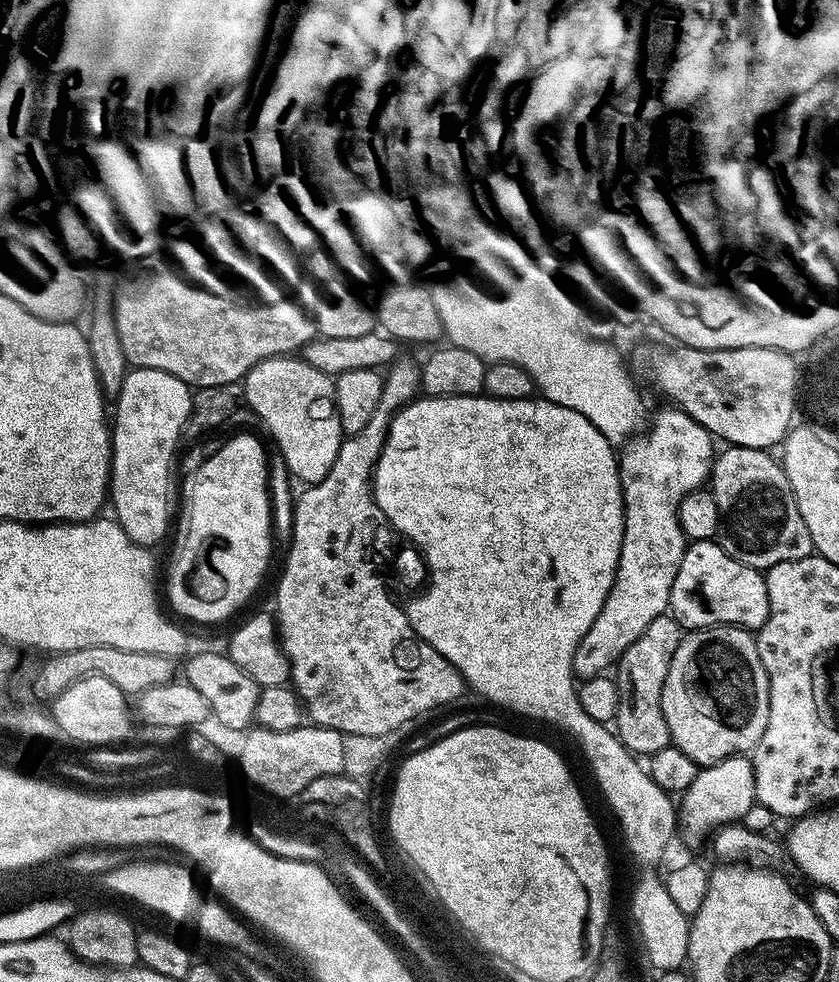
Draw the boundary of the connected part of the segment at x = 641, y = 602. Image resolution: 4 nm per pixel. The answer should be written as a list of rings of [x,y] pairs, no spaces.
[[[675,406],[665,407],[653,420],[651,417],[643,434],[633,436],[623,445],[618,456],[620,485],[624,499],[622,550],[618,558],[614,586],[610,586],[610,594],[602,610],[598,610],[598,618],[594,618],[594,626],[586,630],[586,638],[578,642],[578,650],[574,654],[572,671],[581,681],[593,680],[596,676],[605,675],[619,661],[620,655],[630,646],[634,646],[638,638],[642,638],[642,630],[646,630],[646,626],[650,626],[654,618],[663,616],[669,611],[674,578],[678,578],[678,566],[682,566],[686,547],[686,537],[678,522],[678,506],[682,498],[686,498],[686,494],[703,489],[712,475],[714,437],[683,409]]]

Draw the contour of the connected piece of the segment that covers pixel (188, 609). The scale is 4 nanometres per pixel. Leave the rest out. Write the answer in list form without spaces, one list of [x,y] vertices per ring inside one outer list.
[[[236,436],[233,440],[224,440],[220,448],[191,477],[192,493],[188,496],[188,529],[184,532],[184,545],[180,548],[180,553],[176,556],[176,561],[172,564],[172,573],[168,576],[168,600],[172,603],[172,608],[180,616],[185,616],[188,620],[197,620],[200,624],[216,624],[219,620],[224,620],[227,616],[232,616],[236,608],[240,608],[256,592],[256,587],[260,584],[260,579],[264,576],[264,571],[268,568],[268,559],[274,553],[274,537],[272,535],[272,505],[270,503],[270,489],[268,486],[268,470],[270,467],[269,457],[264,457],[264,448],[260,445],[260,440],[256,436]]]

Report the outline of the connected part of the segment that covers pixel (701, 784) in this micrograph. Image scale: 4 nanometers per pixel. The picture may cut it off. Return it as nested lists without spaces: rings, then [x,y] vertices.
[[[747,755],[731,756],[717,764],[701,767],[694,782],[678,800],[678,828],[690,847],[696,848],[707,841],[716,829],[726,824],[743,821],[744,815],[756,804],[754,770]]]

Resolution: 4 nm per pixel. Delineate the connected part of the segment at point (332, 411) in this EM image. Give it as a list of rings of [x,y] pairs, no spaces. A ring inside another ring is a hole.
[[[299,355],[275,356],[258,362],[245,374],[242,381],[242,396],[252,407],[252,412],[268,427],[270,435],[276,439],[279,455],[283,456],[289,473],[305,485],[317,484],[326,474],[330,474],[330,466],[334,466],[334,458],[338,458],[338,450],[342,433],[340,419],[336,409],[336,385],[333,377],[322,374],[322,370],[314,370]]]

